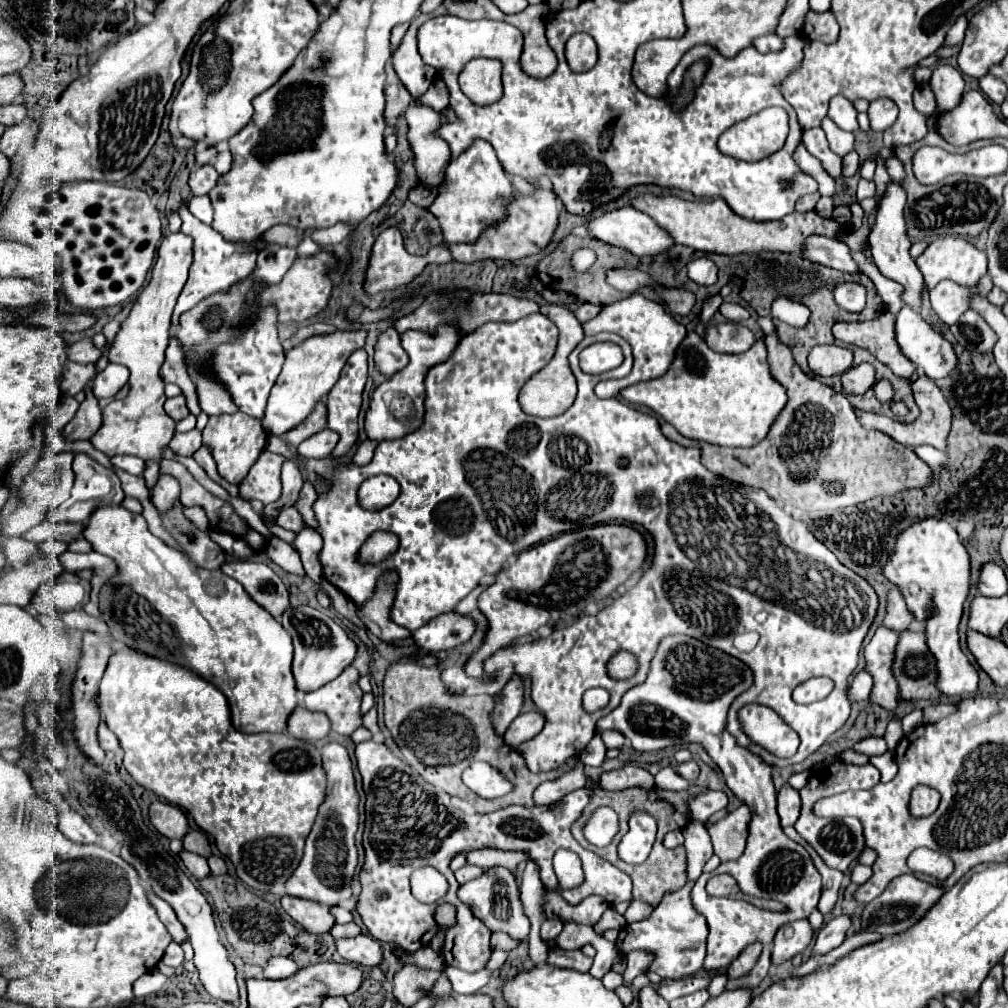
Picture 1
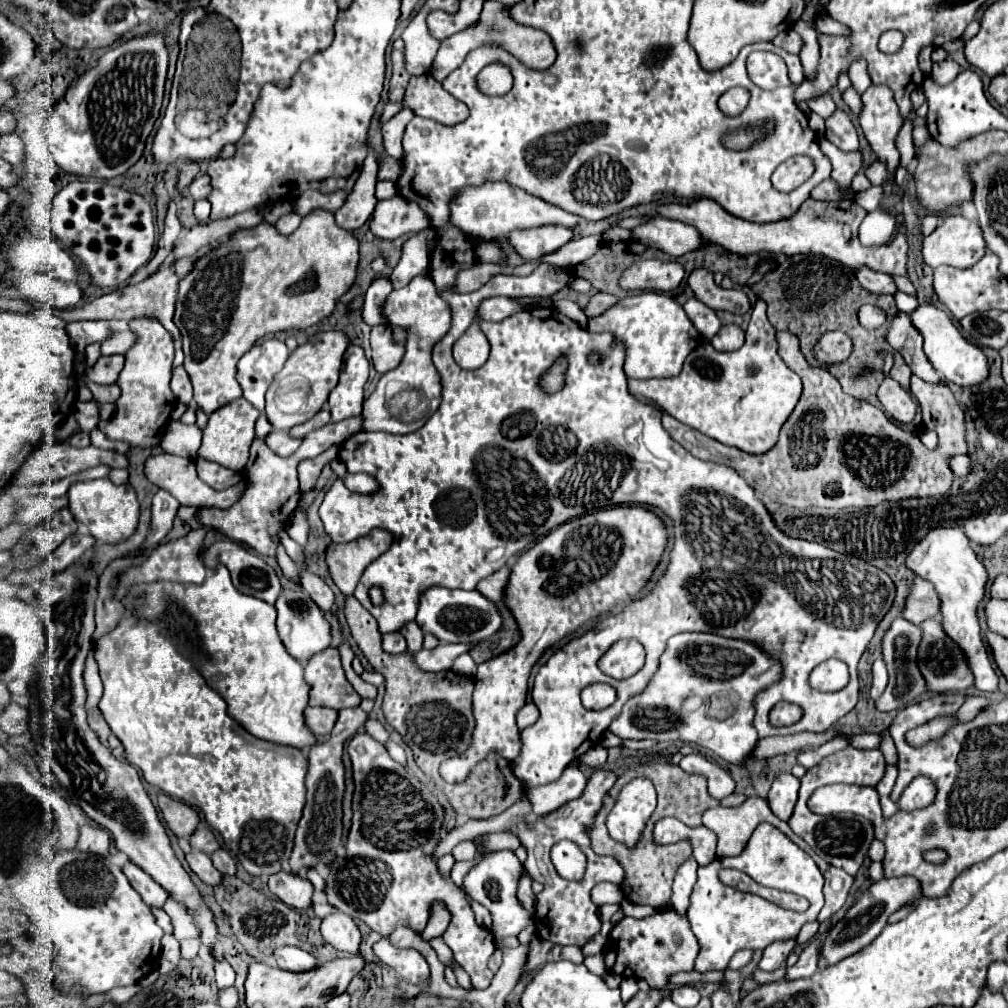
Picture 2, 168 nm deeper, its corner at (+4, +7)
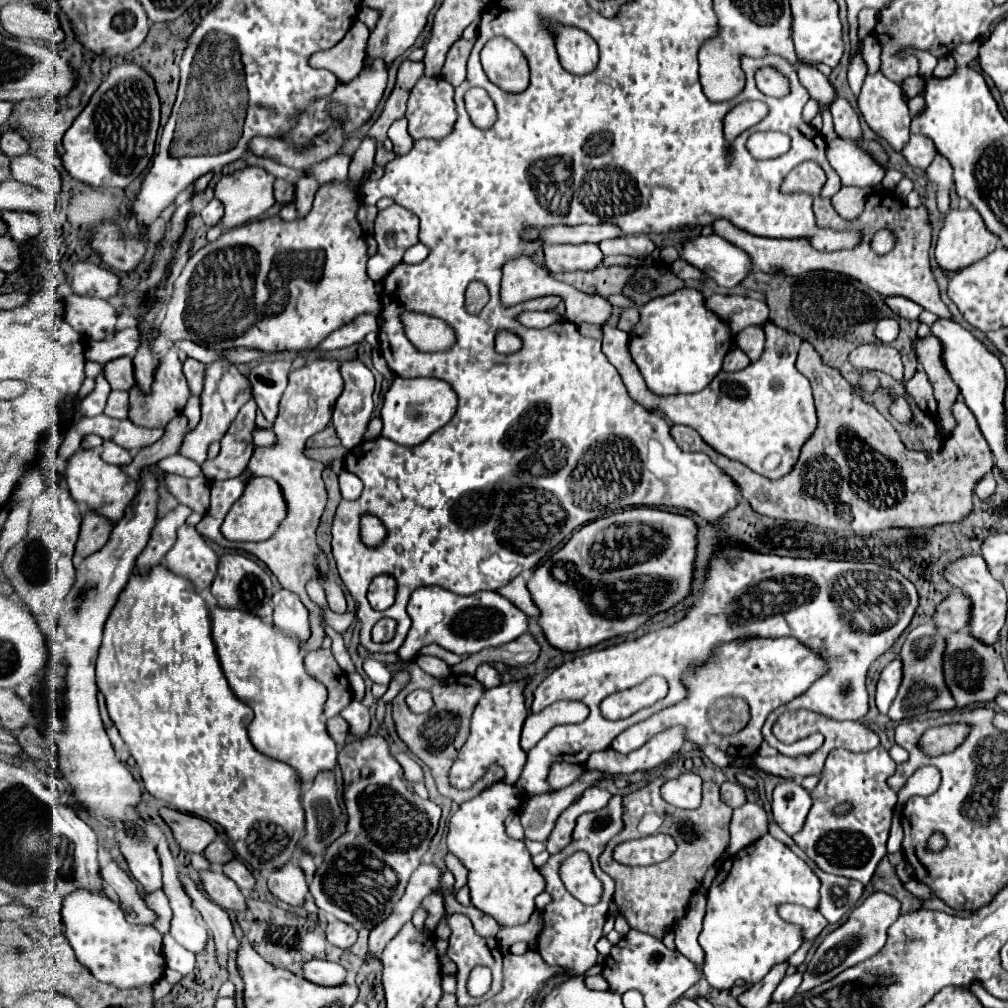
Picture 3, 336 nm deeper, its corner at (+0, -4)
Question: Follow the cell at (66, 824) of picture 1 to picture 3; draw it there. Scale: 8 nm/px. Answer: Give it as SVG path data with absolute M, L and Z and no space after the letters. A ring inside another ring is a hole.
M109 862L109 866L101 868L101 878L117 894L119 904L123 908L123 914L127 916L127 920L131 924L153 926L157 922L157 914L151 908L147 908L147 904L145 904L139 888L135 886L135 882L131 882L131 878L115 862Z

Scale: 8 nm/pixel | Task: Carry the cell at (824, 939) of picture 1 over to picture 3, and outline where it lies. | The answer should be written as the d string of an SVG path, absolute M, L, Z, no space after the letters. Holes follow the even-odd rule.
M799 968L799 972L795 972L793 976L785 976L785 978L779 982L779 986L775 988L775 992L771 994L771 1000L773 1000L773 1002L791 1000L793 994L795 994L795 990L797 990L799 984L801 984L801 978L803 978L803 970L801 970L801 968Z

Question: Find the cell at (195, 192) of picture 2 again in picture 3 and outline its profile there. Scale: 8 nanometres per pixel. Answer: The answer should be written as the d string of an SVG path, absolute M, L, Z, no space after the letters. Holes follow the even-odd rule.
M213 198L203 210L201 210L201 216L203 216L203 222L207 226L219 226L221 224L221 218L223 218L223 204L219 204L217 198Z

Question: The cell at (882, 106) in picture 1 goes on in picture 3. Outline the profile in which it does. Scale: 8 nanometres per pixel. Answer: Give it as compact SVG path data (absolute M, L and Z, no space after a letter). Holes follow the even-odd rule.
M875 72L875 74L867 74L861 94L859 94L859 110L865 118L865 122L871 126L871 130L887 140L891 144L891 148L901 150L903 144L909 140L909 124L911 124L911 112L907 108L907 100L903 96L903 90L899 84L895 84L893 80L887 80L887 76L883 76L883 72Z

